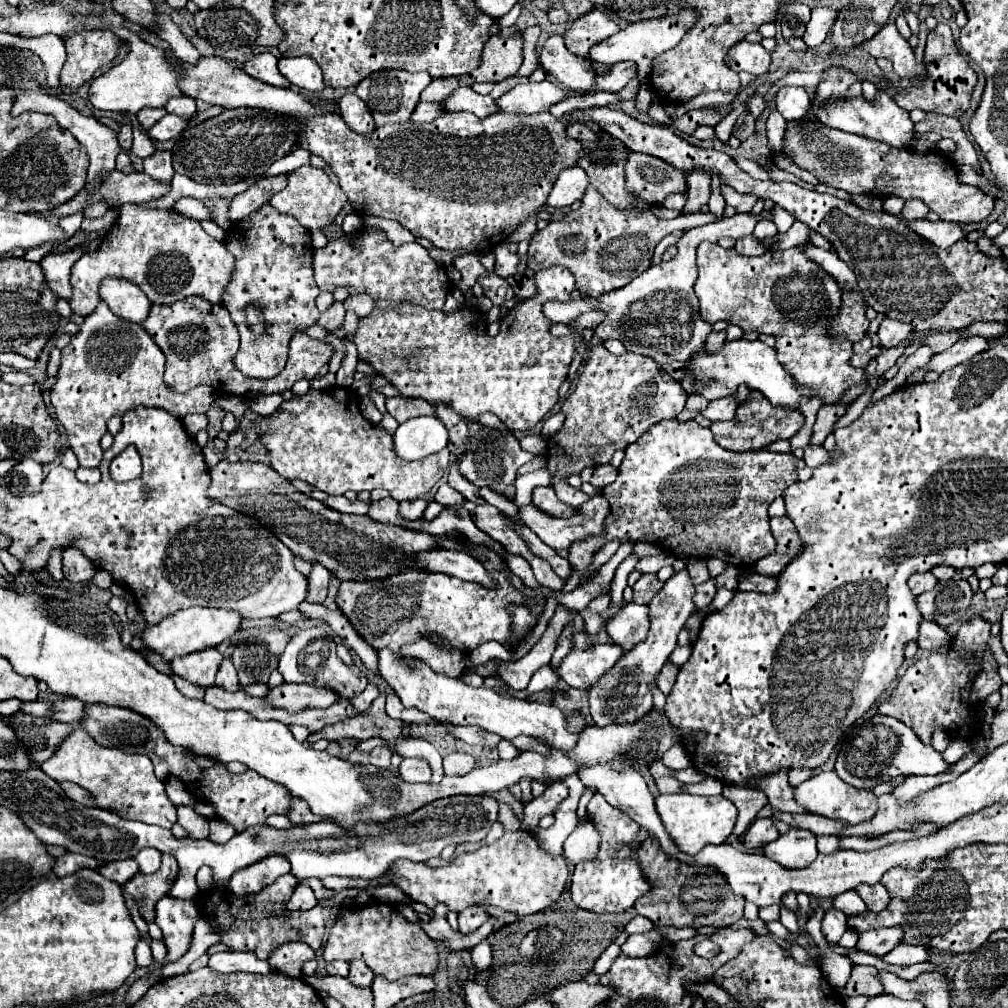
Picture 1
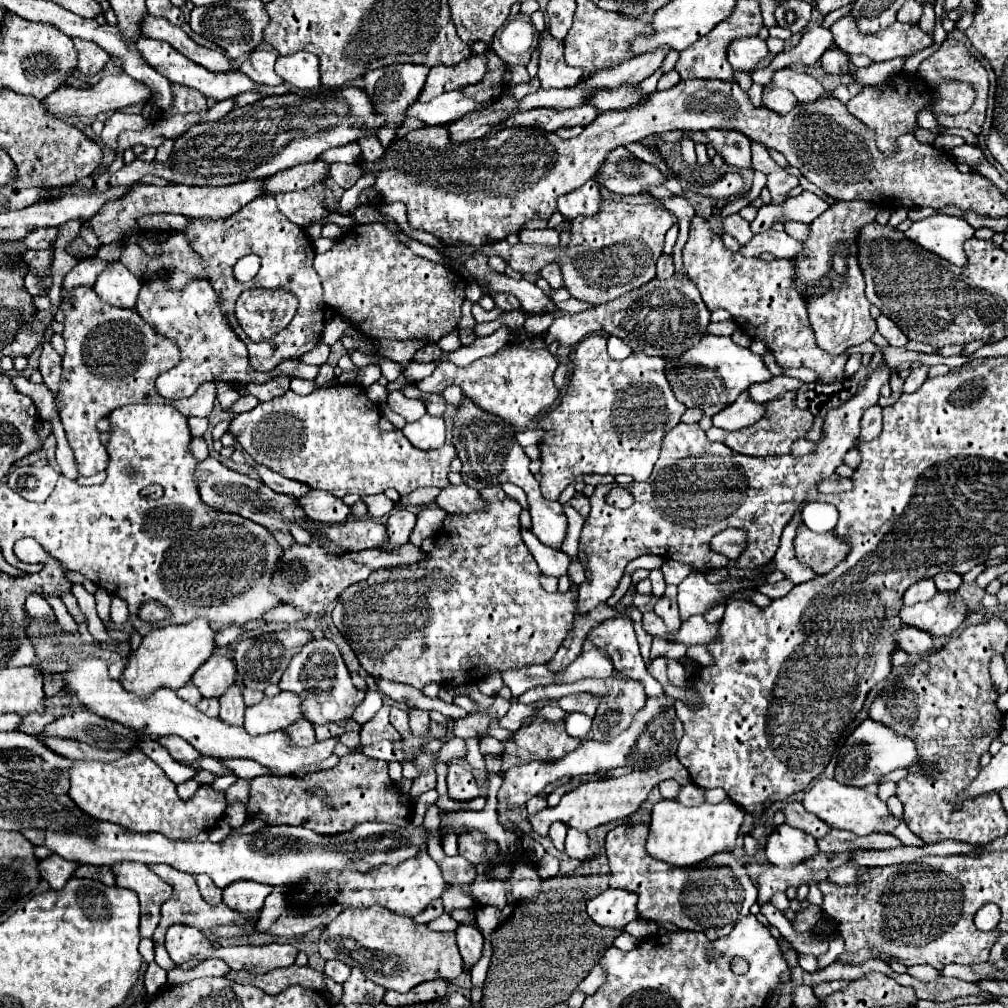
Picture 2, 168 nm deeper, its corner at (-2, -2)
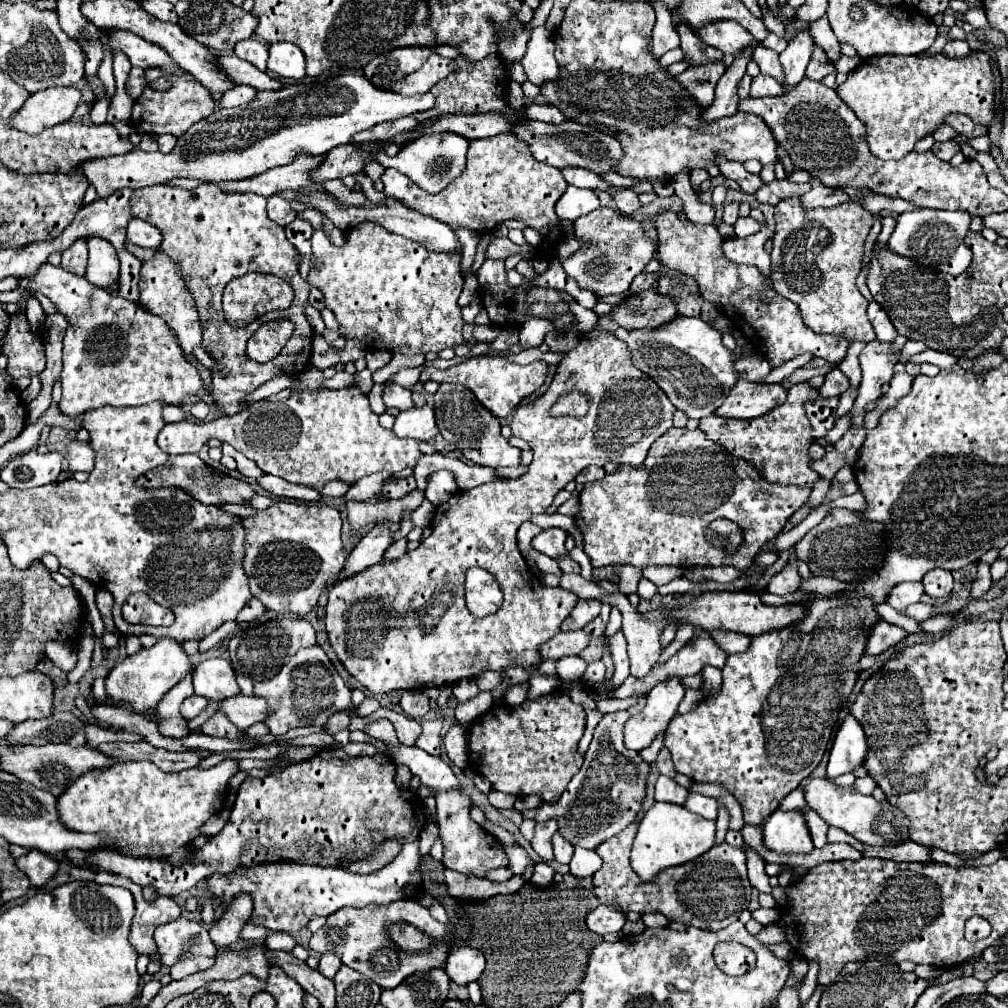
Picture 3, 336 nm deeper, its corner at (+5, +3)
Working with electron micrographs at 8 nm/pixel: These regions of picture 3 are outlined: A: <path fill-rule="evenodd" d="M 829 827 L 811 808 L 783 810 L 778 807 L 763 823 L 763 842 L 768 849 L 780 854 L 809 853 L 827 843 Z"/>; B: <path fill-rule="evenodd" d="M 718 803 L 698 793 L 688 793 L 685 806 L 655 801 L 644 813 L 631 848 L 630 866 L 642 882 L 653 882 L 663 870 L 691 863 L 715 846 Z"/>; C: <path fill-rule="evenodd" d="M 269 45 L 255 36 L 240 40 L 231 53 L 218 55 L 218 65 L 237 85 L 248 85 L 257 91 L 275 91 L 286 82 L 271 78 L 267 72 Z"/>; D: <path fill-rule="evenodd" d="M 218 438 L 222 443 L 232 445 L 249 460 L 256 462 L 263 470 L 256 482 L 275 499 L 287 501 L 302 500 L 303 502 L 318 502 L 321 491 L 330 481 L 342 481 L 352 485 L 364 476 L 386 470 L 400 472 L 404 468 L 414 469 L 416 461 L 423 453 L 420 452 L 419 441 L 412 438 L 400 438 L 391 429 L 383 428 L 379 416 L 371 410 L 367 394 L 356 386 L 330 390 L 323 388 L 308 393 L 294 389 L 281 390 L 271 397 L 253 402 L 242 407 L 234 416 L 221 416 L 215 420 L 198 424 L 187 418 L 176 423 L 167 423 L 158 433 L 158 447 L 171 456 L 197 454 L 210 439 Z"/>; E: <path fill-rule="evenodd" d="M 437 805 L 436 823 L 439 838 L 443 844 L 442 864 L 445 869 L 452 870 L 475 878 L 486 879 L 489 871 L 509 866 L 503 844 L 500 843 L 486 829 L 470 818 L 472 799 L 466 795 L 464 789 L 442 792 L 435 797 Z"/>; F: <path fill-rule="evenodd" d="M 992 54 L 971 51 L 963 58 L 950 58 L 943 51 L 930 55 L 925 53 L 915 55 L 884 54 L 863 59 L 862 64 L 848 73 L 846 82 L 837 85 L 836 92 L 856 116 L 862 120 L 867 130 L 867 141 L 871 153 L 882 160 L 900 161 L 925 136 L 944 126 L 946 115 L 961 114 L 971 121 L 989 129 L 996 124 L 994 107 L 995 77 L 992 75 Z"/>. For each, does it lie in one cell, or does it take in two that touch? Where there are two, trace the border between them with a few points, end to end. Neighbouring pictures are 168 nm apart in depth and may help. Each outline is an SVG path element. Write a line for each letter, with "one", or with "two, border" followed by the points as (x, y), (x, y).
A: two, border (803, 809), (803, 816), (815, 847)
B: two, border (684, 807), (699, 814), (714, 821)
C: two, border (231, 52), (248, 61), (265, 72)
D: two, border (263, 473), (272, 473), (293, 483), (309, 485), (320, 493)
E: one
F: one

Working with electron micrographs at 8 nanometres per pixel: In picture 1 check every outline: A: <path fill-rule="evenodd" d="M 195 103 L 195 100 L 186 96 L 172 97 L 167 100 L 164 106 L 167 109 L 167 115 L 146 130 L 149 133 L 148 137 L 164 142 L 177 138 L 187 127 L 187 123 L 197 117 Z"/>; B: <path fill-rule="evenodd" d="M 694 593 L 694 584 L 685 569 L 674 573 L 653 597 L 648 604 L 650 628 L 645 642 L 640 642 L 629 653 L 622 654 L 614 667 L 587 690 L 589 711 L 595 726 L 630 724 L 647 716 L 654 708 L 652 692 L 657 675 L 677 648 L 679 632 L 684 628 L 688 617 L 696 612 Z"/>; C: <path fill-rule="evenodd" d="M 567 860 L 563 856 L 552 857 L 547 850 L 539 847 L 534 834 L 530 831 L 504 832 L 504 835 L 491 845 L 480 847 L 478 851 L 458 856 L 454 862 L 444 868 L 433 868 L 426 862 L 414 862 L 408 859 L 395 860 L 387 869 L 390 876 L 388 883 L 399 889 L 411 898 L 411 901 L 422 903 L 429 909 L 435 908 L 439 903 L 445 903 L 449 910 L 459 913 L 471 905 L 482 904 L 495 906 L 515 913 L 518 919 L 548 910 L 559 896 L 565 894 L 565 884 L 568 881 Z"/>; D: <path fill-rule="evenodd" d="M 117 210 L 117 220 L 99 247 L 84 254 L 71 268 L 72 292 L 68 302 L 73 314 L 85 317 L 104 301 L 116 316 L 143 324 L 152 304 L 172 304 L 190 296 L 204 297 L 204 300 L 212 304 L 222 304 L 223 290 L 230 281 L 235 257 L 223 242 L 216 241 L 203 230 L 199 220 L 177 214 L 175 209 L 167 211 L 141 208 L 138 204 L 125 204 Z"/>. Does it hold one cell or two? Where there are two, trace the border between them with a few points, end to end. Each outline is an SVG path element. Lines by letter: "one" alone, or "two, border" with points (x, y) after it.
A: two, border (167, 112), (175, 115), (192, 115), (196, 112)
B: one
C: one
D: two, border (101, 300), (97, 294), (99, 284), (106, 277), (123, 276), (132, 280), (152, 303)

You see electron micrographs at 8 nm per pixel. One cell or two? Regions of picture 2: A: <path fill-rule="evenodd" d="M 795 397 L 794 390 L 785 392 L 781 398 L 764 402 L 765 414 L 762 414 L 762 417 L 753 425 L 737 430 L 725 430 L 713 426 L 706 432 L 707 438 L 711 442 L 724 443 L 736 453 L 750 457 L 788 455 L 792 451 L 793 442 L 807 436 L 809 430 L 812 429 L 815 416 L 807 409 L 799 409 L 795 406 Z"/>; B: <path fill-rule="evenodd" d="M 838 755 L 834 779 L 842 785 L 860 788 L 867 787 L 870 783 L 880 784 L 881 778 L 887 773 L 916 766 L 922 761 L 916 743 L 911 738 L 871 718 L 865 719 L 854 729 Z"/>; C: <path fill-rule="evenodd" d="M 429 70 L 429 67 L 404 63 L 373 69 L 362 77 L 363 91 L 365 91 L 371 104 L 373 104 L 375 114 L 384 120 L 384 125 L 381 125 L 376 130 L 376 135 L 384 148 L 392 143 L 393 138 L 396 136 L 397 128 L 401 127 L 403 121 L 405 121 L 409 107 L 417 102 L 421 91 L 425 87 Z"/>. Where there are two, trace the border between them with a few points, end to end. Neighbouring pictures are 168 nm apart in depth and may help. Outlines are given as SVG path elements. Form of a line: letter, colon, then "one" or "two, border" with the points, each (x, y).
A: one
B: one
C: one

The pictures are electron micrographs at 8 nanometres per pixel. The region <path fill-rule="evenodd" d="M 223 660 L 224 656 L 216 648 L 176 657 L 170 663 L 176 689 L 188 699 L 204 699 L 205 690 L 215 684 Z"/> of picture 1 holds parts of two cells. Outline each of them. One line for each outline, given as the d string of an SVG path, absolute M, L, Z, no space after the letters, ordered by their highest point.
M210 648L187 654L184 657L176 657L170 663L170 667L174 675L179 675L189 683L207 690L215 684L216 674L223 660L224 656L216 648Z
M172 675L172 679L176 689L179 690L181 694L185 695L185 697L188 697L188 699L204 699L204 687L199 687L194 683L189 683L189 681L186 681L185 679L183 679L183 677L179 677L179 675Z

